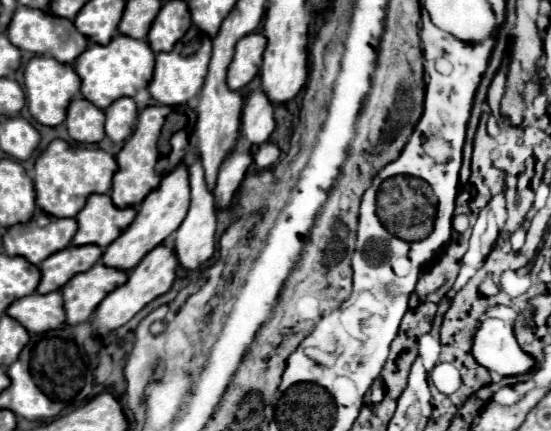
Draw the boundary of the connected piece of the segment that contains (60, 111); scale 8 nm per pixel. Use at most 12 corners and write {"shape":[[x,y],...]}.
{"shape":[[34,56],[24,70],[32,118],[58,126],[80,78],[70,64]]}

